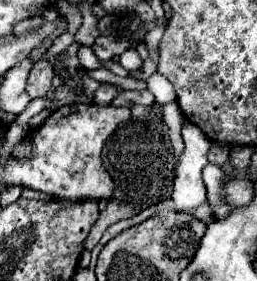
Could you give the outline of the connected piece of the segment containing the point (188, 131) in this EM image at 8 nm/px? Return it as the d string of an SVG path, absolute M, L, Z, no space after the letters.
M184 120L182 124L182 138L186 148L176 168L172 200L176 210L188 212L206 202L206 186L202 182L200 172L208 162L206 154L210 148L210 140L196 124L188 120Z

